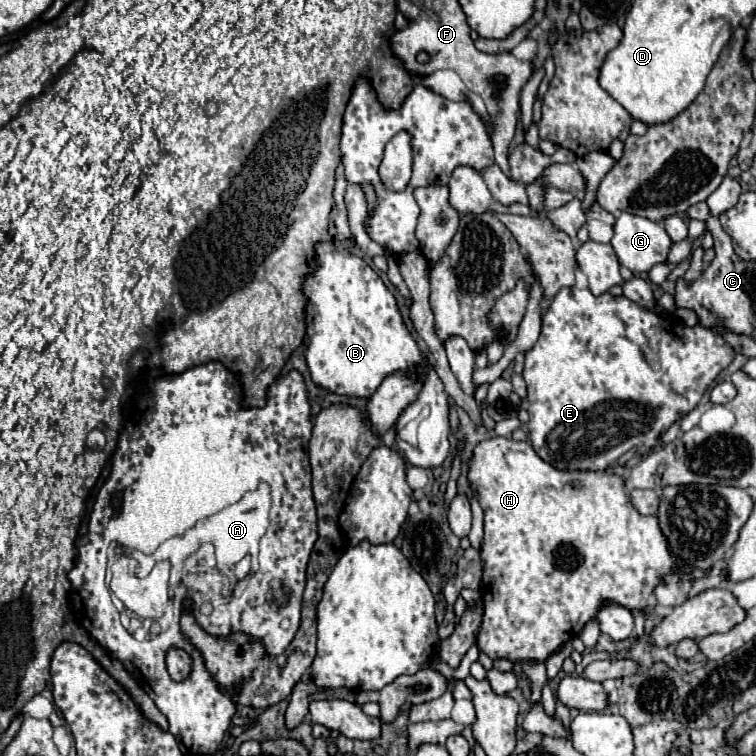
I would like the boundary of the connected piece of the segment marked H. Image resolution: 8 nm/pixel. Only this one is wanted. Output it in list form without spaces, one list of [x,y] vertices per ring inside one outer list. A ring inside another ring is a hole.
[[[496,435],[496,437],[490,437],[490,439],[476,445],[474,457],[470,461],[468,479],[472,483],[472,489],[478,493],[478,501],[484,509],[484,519],[486,519],[484,541],[480,547],[480,559],[484,565],[484,577],[482,577],[482,587],[480,587],[480,593],[484,599],[484,617],[482,617],[482,627],[478,631],[478,643],[476,645],[490,659],[502,659],[504,657],[512,663],[516,663],[516,661],[522,663],[524,673],[532,681],[532,701],[540,701],[540,691],[542,691],[542,685],[546,683],[546,659],[552,653],[560,651],[564,647],[564,643],[568,643],[568,639],[578,637],[580,631],[584,629],[584,625],[592,619],[596,619],[598,611],[604,605],[616,603],[616,605],[622,605],[630,611],[636,609],[640,613],[646,613],[646,609],[652,603],[654,589],[658,587],[660,579],[664,579],[670,573],[678,573],[678,575],[692,573],[692,567],[686,563],[686,559],[682,559],[670,551],[668,537],[660,531],[658,517],[656,515],[640,515],[630,501],[630,493],[626,491],[624,477],[620,477],[612,471],[560,471],[560,469],[548,465],[546,461],[542,461],[528,441],[514,441],[510,437],[498,437]]]

